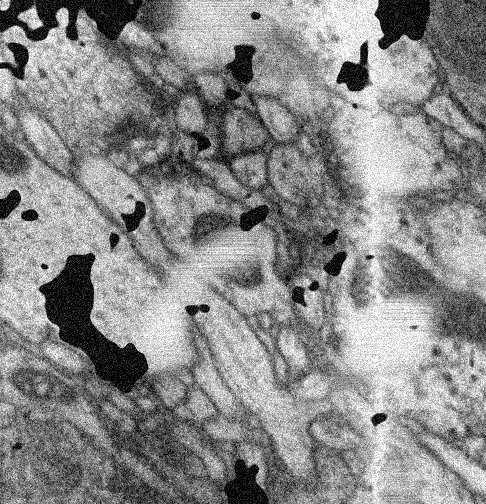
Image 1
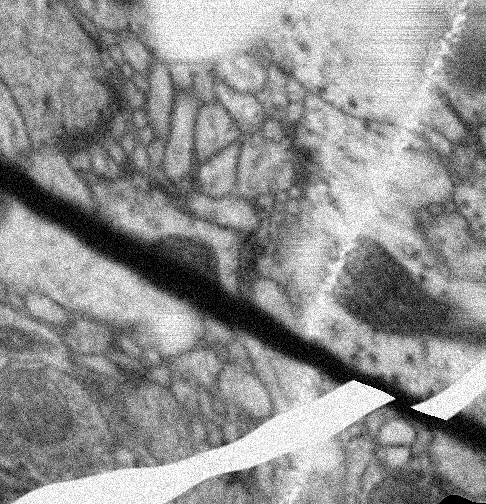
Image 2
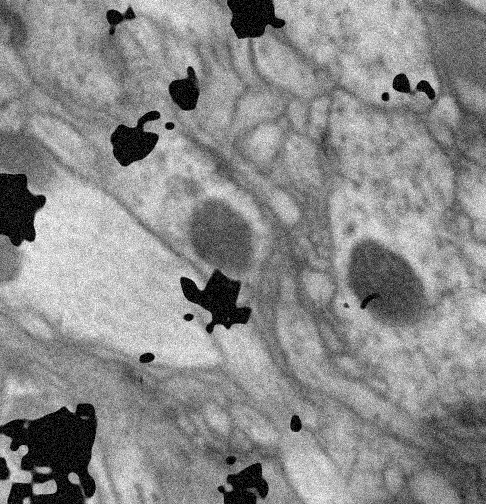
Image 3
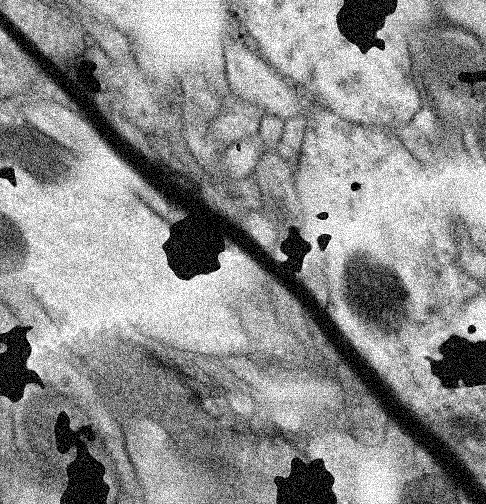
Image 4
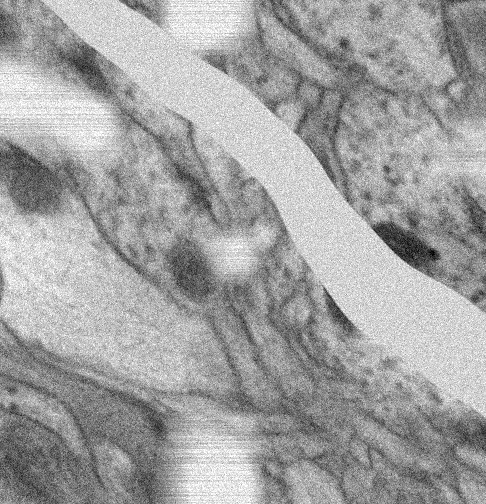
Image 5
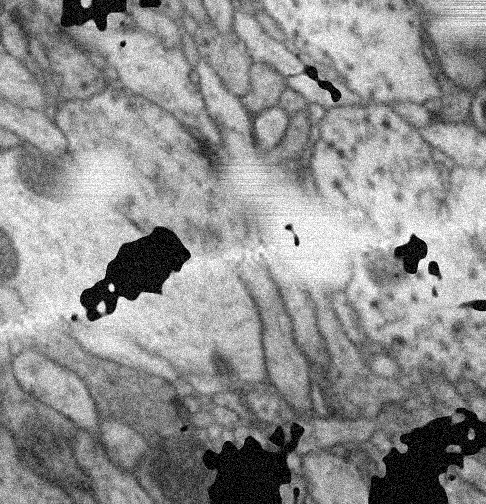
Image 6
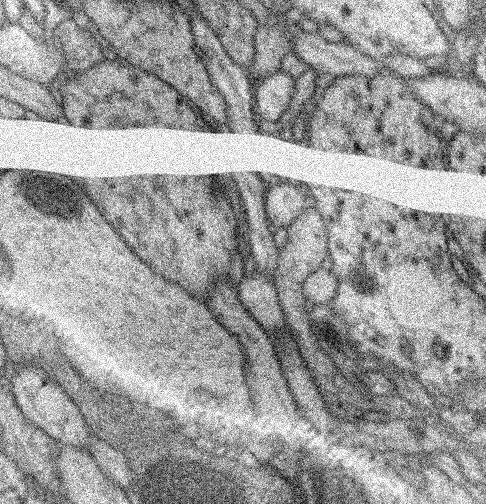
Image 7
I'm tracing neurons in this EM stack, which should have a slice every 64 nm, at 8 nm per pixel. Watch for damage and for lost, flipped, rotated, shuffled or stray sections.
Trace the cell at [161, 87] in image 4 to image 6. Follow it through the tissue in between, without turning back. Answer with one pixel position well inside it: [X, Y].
[153, 23]

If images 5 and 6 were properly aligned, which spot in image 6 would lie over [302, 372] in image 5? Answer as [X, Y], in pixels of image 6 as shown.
[330, 347]

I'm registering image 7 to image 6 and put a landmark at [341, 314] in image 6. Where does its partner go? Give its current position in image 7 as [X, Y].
[320, 331]

